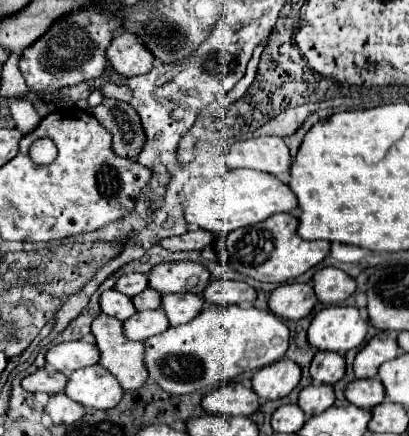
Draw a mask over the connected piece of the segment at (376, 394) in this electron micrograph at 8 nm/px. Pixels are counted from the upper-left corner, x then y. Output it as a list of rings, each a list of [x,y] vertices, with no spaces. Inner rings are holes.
[[[378,377],[374,379],[356,379],[346,387],[346,399],[362,409],[376,407],[384,401],[384,385]]]

